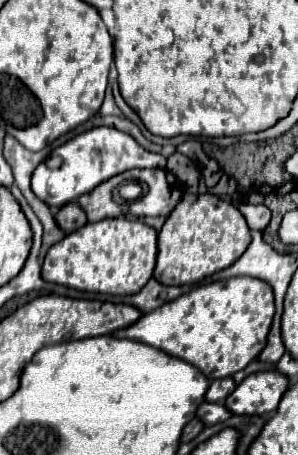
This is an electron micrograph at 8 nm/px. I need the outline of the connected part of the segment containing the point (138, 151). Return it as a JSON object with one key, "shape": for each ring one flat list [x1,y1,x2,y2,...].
{"shape":[[93,128,87,130,67,144,53,150,55,156,63,158,63,164,55,170,47,168,43,162,39,168,35,168,31,188,39,200,53,208,61,208,63,204,79,198,81,194,93,190,101,180,107,180,109,176,115,176,119,172,125,172,129,168,165,168,165,158,161,154,153,154,145,148,141,148,129,134,117,132,113,128]]}

